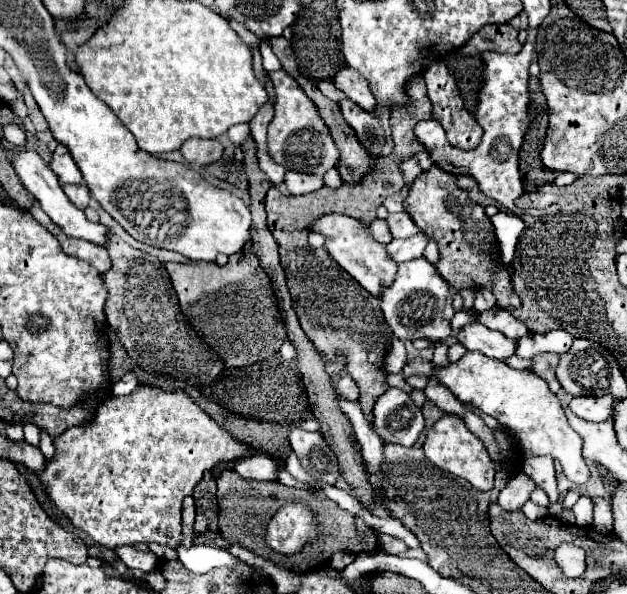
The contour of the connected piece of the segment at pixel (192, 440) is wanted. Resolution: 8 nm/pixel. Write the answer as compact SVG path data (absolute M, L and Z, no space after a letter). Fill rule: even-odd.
M139 385L127 397L107 397L97 407L91 423L67 429L53 443L57 449L55 459L47 461L45 473L39 475L49 499L77 529L109 549L147 541L177 547L181 543L183 497L191 495L203 473L211 471L219 461L235 461L253 453L247 445L229 437L183 391L167 393L151 385Z

